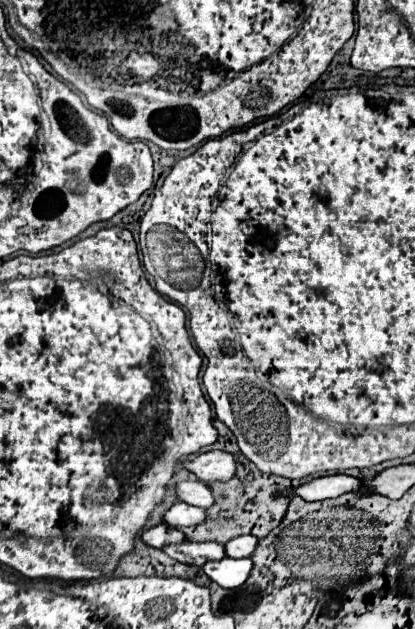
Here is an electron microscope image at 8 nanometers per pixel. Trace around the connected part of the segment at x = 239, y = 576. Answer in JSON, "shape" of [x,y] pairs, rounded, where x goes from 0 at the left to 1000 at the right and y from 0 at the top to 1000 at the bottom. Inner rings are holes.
{"shape":[[[537,887],[523,893],[499,893],[489,900],[489,906],[533,935],[557,938],[557,935],[576,935],[590,928],[590,922],[600,919],[600,913],[610,906],[610,893],[600,887],[581,887],[581,890]]]}

